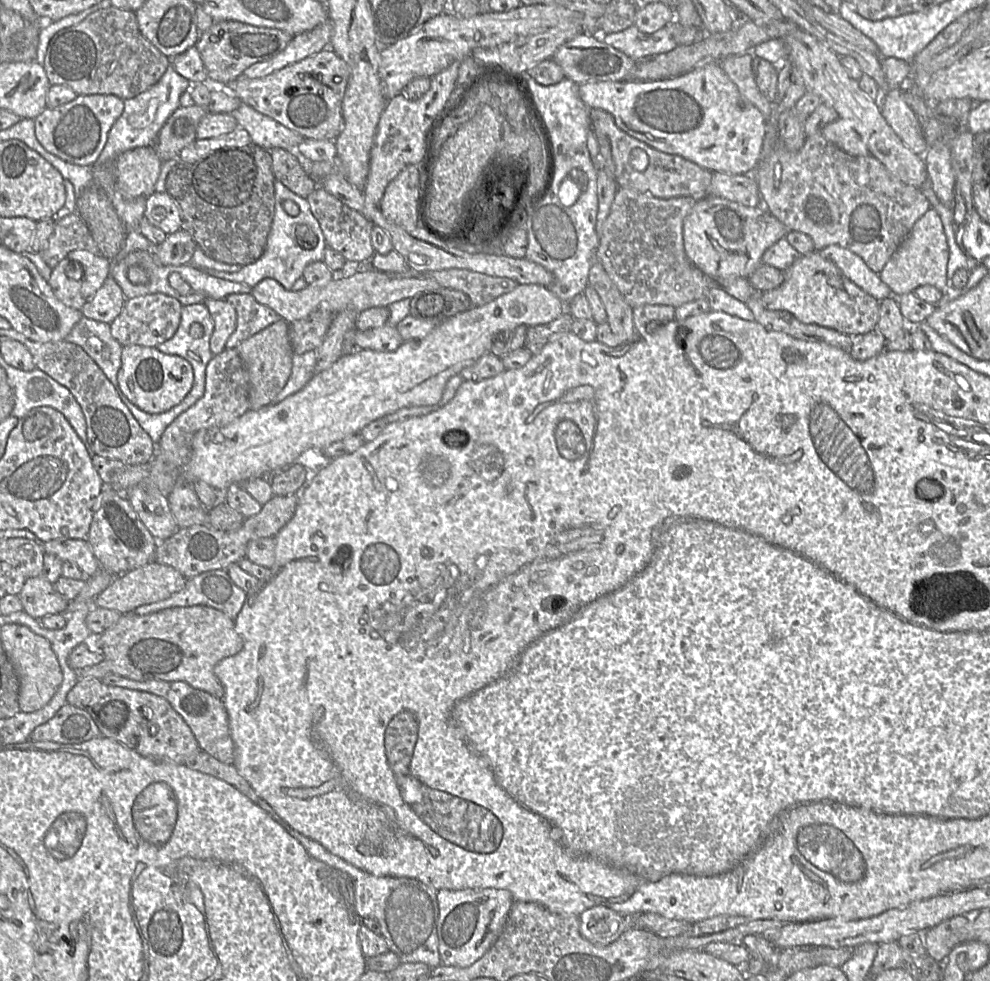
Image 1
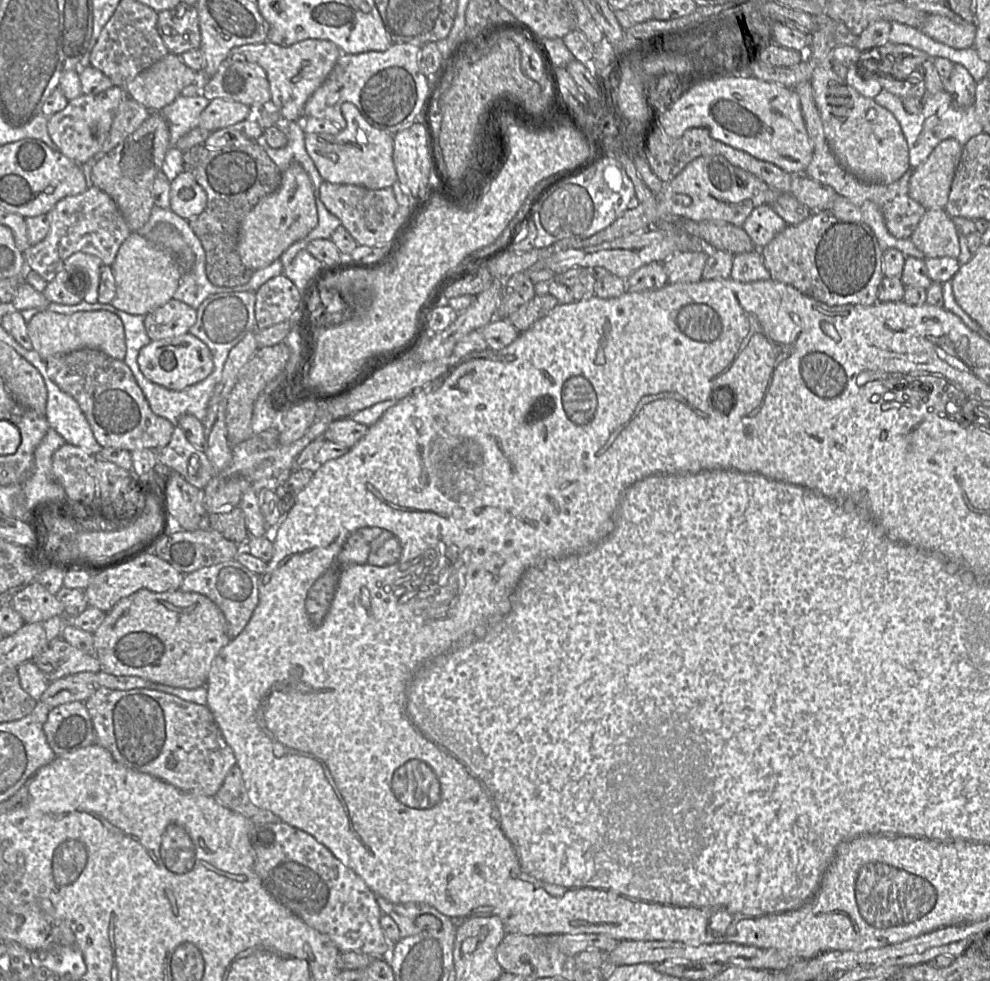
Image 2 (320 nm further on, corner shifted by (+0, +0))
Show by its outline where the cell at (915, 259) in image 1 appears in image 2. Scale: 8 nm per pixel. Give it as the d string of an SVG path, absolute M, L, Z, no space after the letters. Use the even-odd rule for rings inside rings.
M945 209L926 210L917 228L910 236L910 240L923 254L923 259L943 257L957 258L960 254L958 228Z

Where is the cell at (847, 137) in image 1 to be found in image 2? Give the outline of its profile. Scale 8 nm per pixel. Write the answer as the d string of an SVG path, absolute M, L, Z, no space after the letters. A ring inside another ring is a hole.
M826 14L816 15L816 24L817 29L807 34L806 58L815 61L810 83L832 153L843 169L862 182L890 184L899 180L911 170L908 145L899 122L890 111L874 99L862 96L832 70L830 52L836 46L855 46L855 35L842 22Z

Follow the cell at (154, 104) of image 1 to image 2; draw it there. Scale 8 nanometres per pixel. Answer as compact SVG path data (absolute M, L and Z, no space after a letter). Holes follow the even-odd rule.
M203 94L194 97L179 96L158 111L168 124L170 148L176 148L177 141L198 126L201 113L210 102Z

